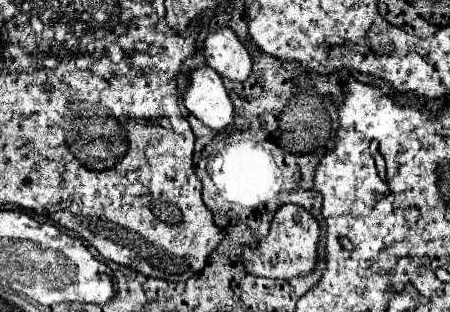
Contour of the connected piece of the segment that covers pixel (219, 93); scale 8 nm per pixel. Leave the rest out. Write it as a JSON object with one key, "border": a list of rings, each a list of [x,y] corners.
{"border":[[[208,65],[190,73],[182,101],[196,119],[214,131],[222,131],[232,123],[234,105],[222,85],[222,77]]]}

